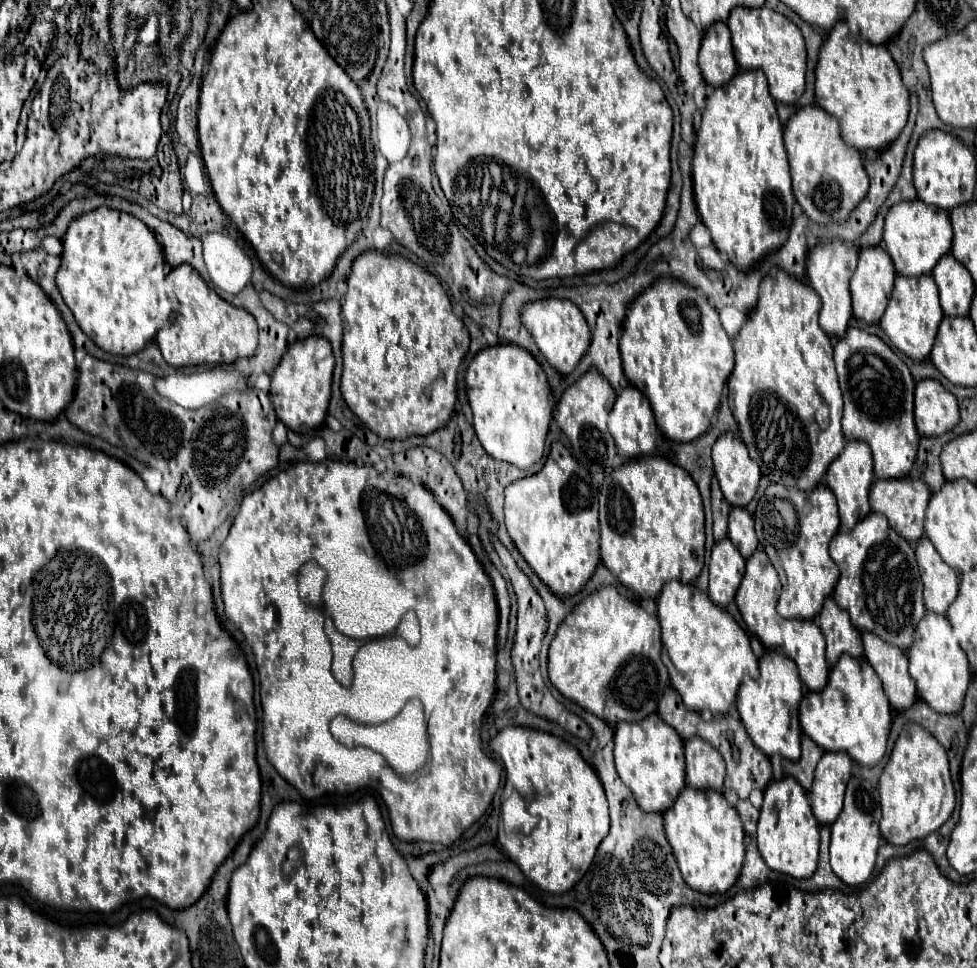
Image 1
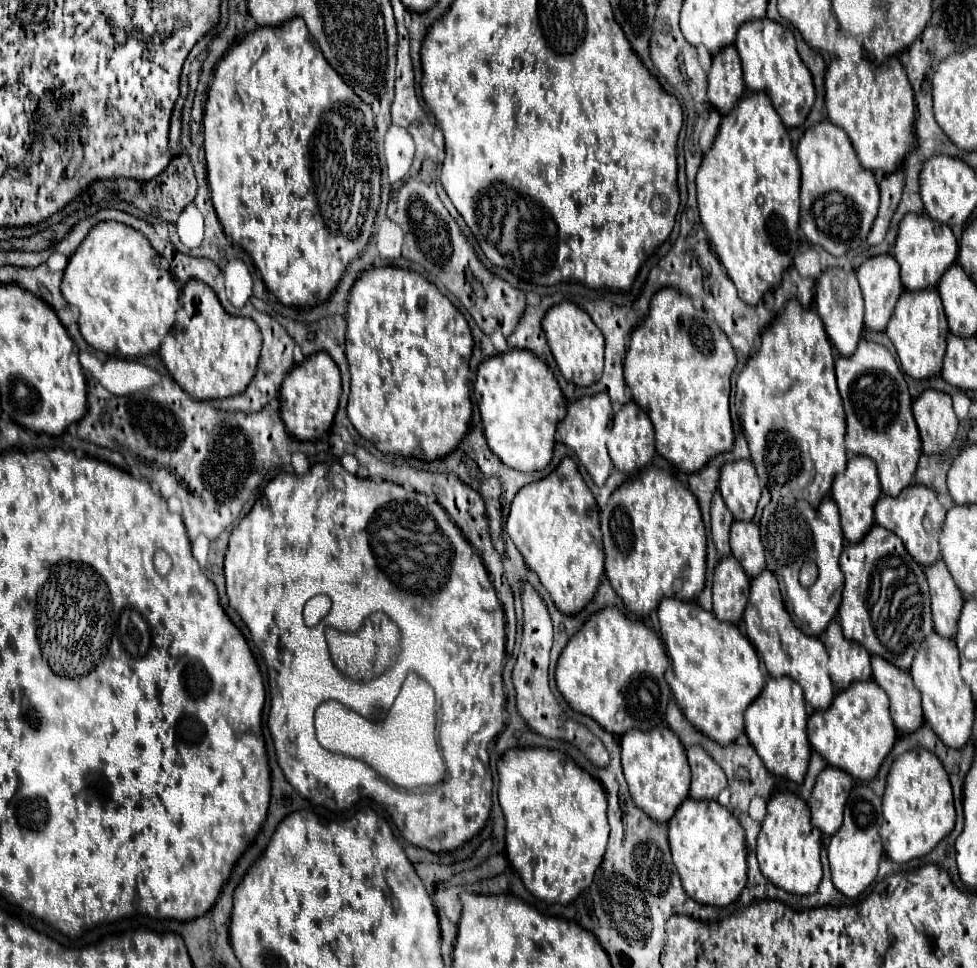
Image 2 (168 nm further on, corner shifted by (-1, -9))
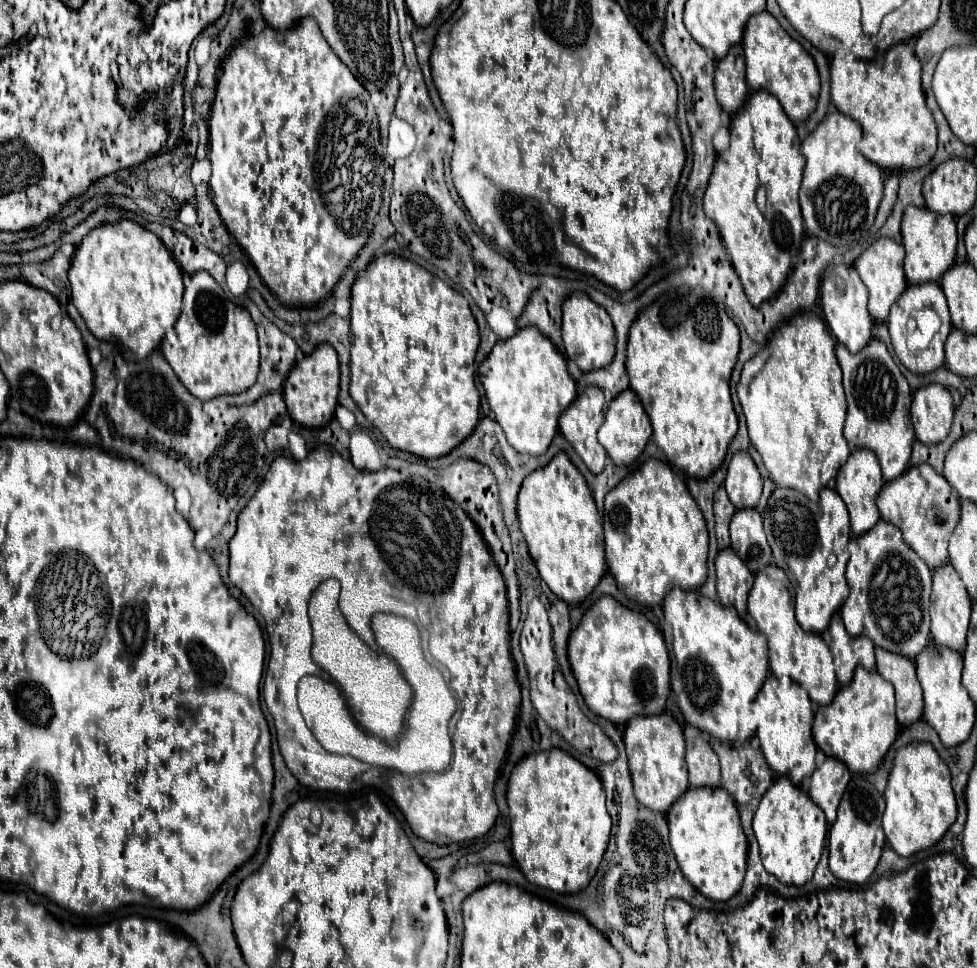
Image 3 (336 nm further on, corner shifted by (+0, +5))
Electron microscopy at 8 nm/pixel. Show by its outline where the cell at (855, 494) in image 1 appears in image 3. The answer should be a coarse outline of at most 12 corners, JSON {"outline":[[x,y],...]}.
{"outline":[[856,448],[836,478],[860,536],[880,520],[874,452]]}

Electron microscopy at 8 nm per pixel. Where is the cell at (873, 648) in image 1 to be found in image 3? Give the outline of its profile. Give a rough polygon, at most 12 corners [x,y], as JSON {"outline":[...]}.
{"outline":[[876,648],[876,670],[896,690],[896,716],[910,726],[924,714],[916,664]]}

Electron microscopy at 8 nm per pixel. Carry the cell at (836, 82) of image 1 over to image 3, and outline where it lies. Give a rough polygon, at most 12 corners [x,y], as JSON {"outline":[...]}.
{"outline":[[896,44],[834,58],[832,102],[862,124],[862,154],[916,170],[936,152],[920,60]]}

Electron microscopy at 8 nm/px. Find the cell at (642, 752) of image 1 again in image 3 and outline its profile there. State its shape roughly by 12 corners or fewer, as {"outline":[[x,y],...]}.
{"outline":[[636,716],[624,746],[636,800],[666,814],[688,790],[682,726]]}

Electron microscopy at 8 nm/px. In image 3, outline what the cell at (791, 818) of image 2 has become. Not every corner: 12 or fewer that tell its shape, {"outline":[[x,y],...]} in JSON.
{"outline":[[786,776],[754,812],[768,874],[802,886],[824,850],[822,810]]}

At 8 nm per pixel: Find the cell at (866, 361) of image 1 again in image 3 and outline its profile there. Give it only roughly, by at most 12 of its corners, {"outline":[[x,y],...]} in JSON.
{"outline":[[880,340],[836,346],[844,436],[884,480],[914,444],[912,390]]}

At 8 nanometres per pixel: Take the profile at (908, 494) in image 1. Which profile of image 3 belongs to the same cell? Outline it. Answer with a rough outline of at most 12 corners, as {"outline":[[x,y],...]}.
{"outline":[[930,464],[878,494],[882,518],[930,566],[948,564],[960,498]]}

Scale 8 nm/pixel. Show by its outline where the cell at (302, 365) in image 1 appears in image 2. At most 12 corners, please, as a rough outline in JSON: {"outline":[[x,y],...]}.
{"outline":[[315,352],[279,388],[279,410],[297,440],[333,426],[341,374]]}

